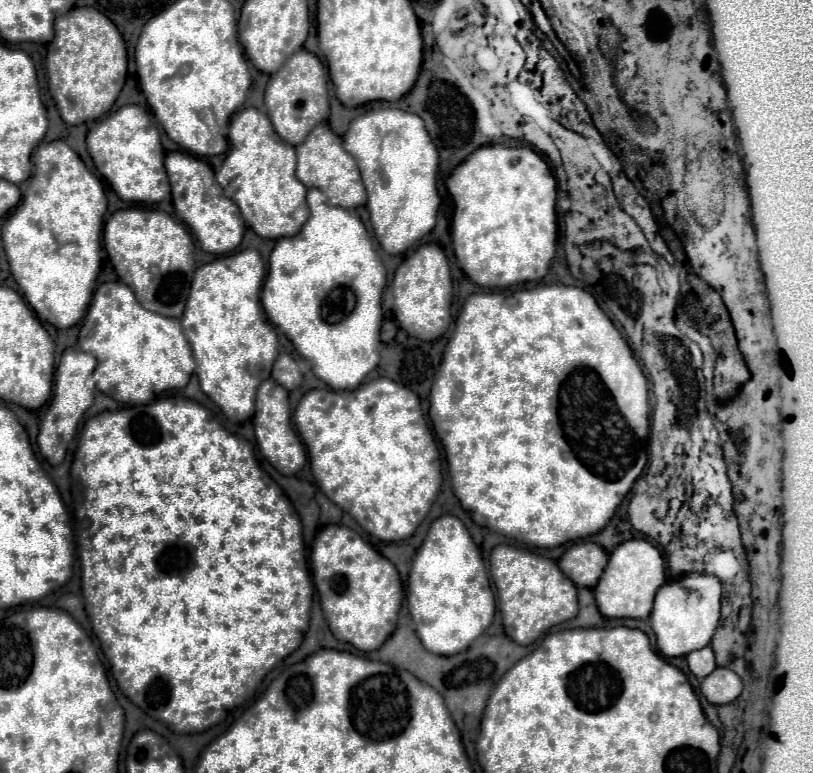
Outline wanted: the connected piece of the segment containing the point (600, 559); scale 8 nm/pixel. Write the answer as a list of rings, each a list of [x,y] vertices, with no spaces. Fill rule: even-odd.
[[[594,542],[574,544],[558,560],[560,570],[576,586],[586,586],[586,588],[594,588],[598,584],[598,578],[606,568],[606,564],[608,564],[608,552]]]

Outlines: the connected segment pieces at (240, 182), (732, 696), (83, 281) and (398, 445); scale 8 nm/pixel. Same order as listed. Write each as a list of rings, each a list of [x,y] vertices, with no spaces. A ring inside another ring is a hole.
[[[246,108],[234,114],[228,138],[232,146],[222,162],[222,168],[216,172],[216,180],[224,188],[224,194],[236,200],[246,224],[258,236],[270,240],[296,236],[308,220],[308,204],[306,186],[294,174],[294,146],[280,140],[270,118],[256,108]]]
[[[716,668],[716,672],[712,672],[712,676],[704,678],[700,690],[702,690],[704,698],[714,706],[730,704],[732,700],[736,700],[740,696],[742,680],[730,668]]]
[[[42,142],[32,154],[32,164],[34,174],[28,182],[20,208],[16,208],[2,226],[2,242],[12,276],[34,312],[56,328],[72,328],[86,316],[94,296],[96,276],[110,263],[108,254],[100,256],[100,253],[102,249],[106,252],[104,226],[112,214],[107,217],[107,200],[100,180],[84,166],[80,156],[66,142]]]
[[[379,377],[356,390],[310,390],[294,410],[294,428],[308,448],[312,474],[320,490],[348,512],[370,536],[382,542],[410,538],[426,518],[442,482],[440,452],[424,420],[418,396],[390,378]]]

